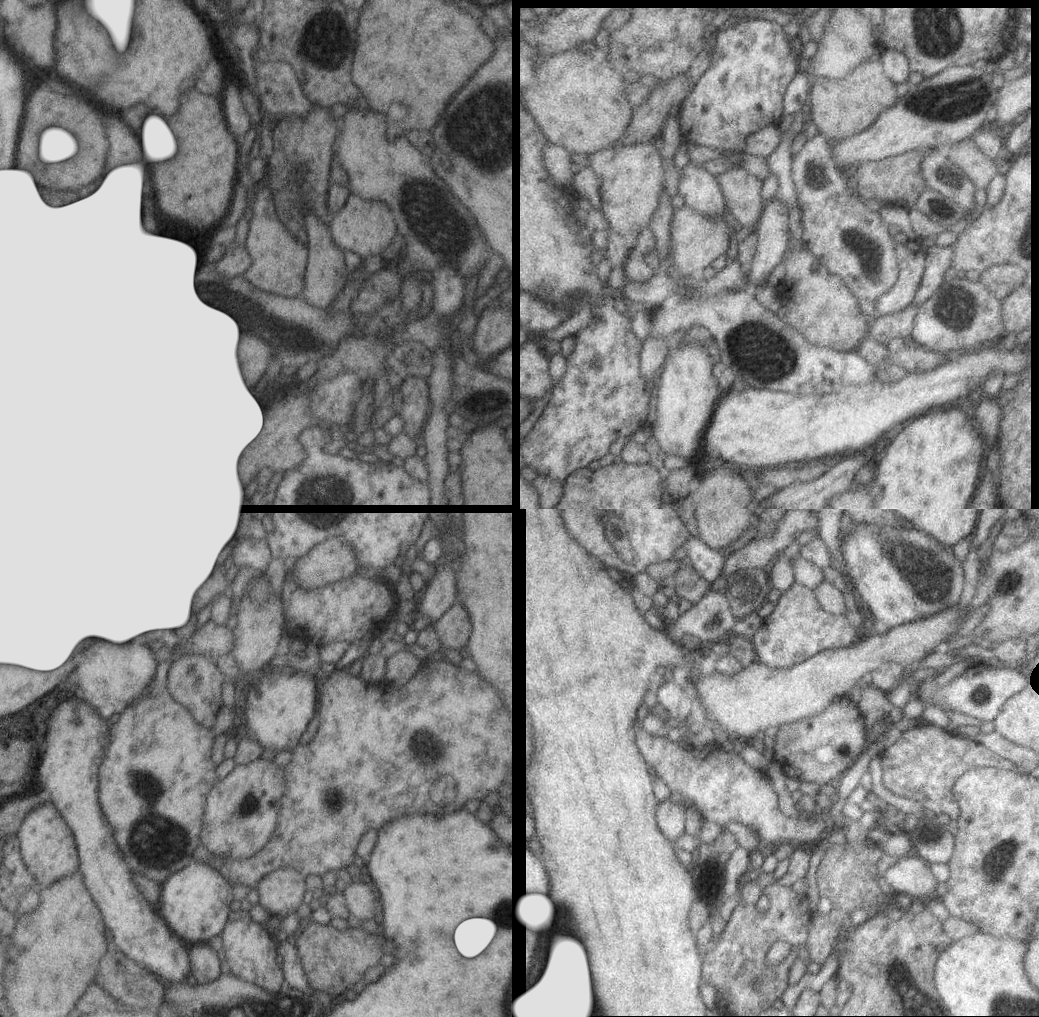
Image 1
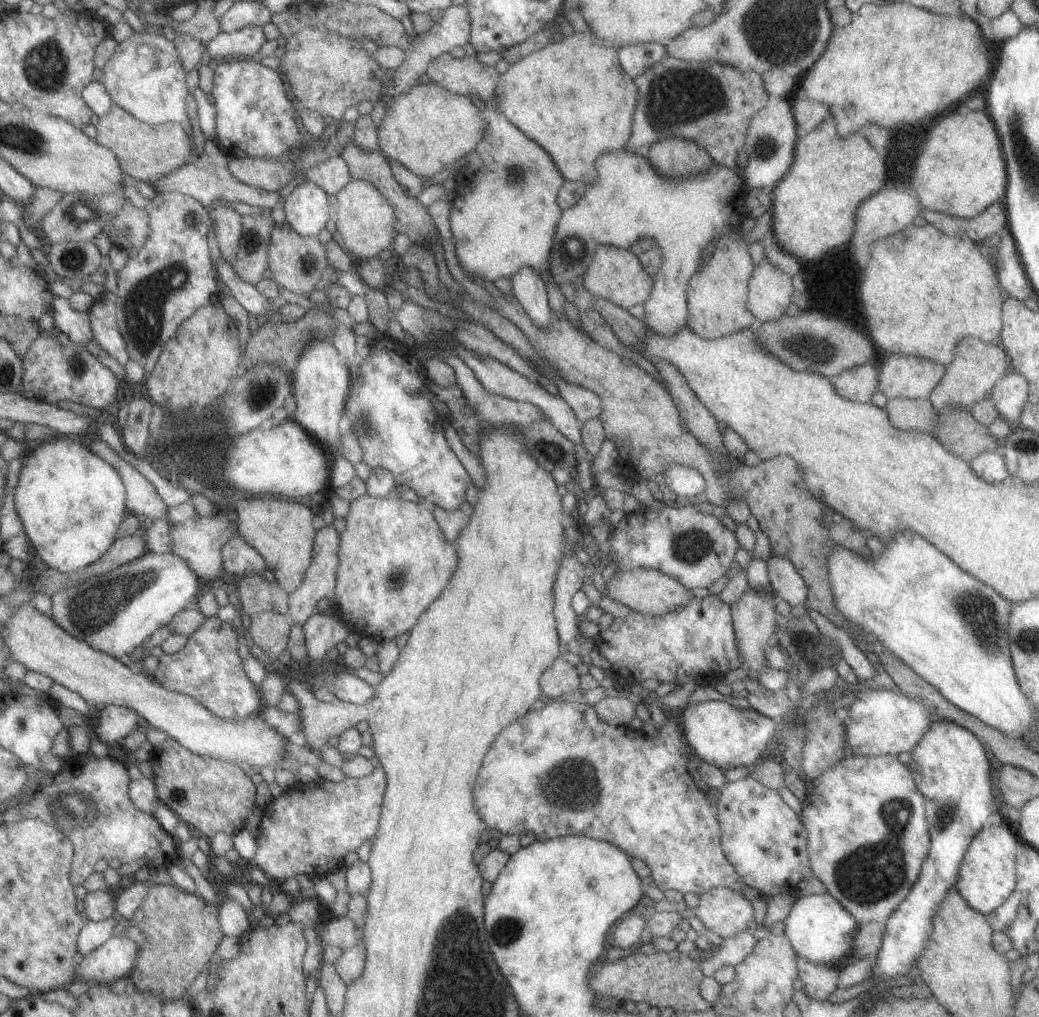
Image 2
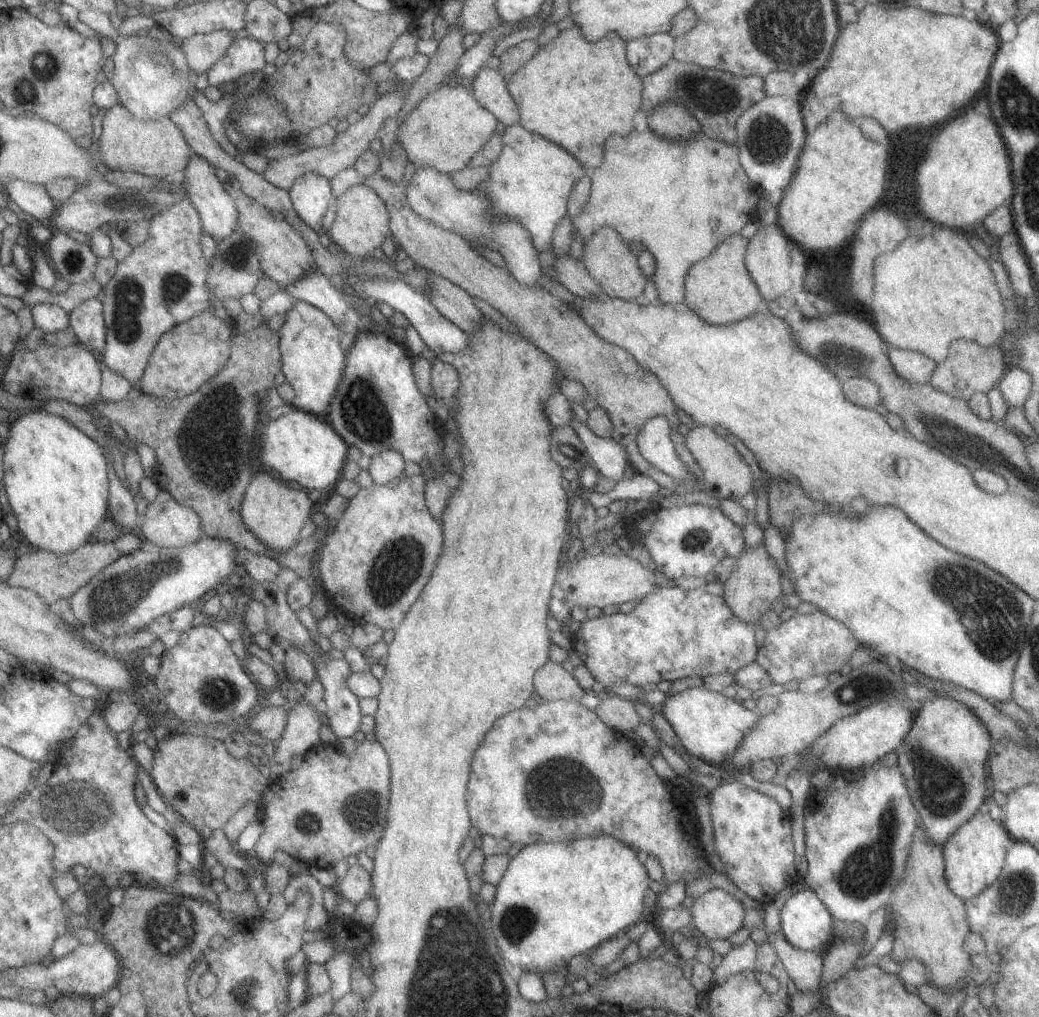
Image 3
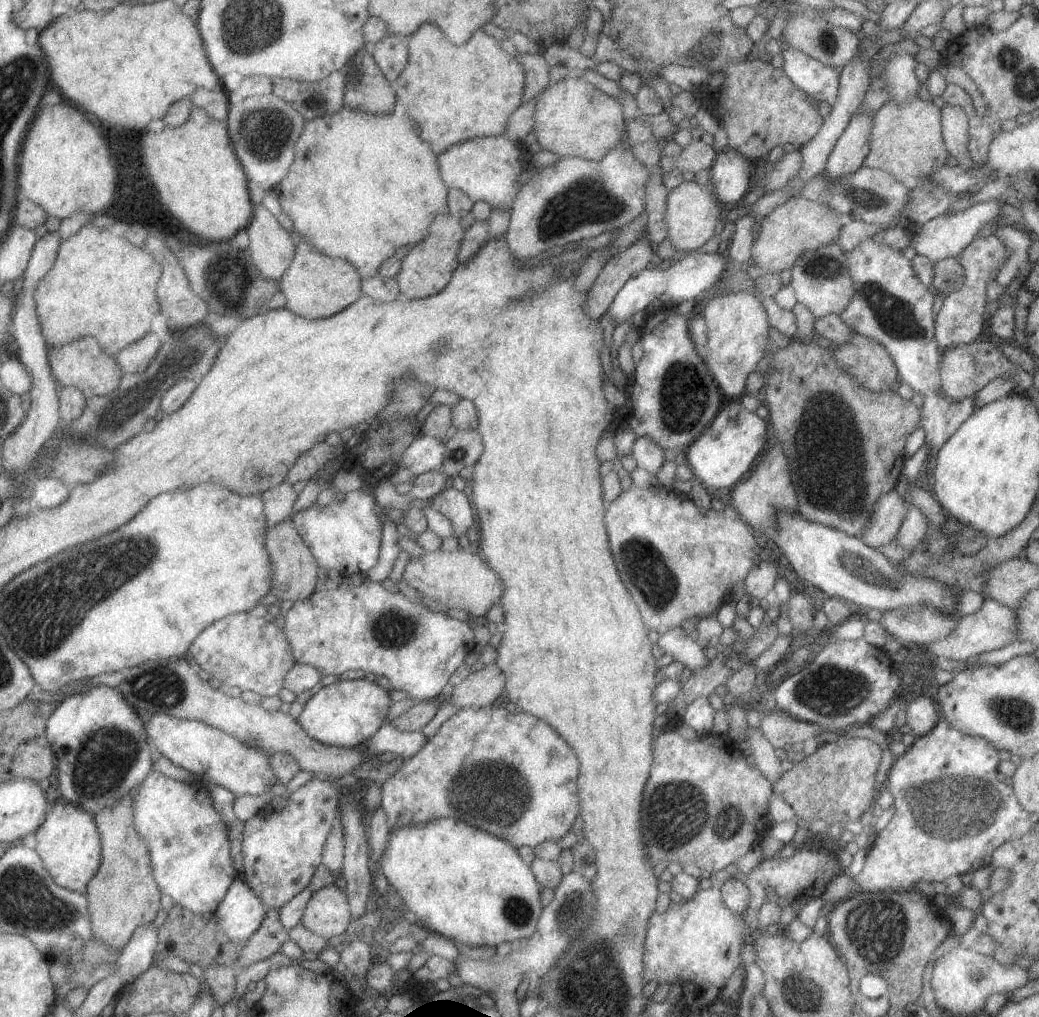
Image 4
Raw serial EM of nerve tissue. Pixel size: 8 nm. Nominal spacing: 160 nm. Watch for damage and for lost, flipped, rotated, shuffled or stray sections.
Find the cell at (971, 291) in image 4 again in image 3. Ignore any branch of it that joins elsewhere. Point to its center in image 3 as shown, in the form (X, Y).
(88, 321)

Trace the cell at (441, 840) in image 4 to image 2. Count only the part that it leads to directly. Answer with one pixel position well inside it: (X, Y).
(550, 907)

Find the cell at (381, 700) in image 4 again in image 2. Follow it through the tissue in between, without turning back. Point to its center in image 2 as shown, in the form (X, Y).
(727, 737)

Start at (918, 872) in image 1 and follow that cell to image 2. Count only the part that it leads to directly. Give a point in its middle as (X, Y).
(117, 958)

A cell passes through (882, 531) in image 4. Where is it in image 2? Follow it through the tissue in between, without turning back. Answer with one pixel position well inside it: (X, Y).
(200, 540)

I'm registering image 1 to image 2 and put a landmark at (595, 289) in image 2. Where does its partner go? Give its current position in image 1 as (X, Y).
(397, 234)

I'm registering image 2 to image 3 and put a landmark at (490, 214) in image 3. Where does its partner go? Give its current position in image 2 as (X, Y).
(484, 214)

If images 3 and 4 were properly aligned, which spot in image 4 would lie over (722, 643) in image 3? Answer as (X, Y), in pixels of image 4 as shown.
(316, 643)

